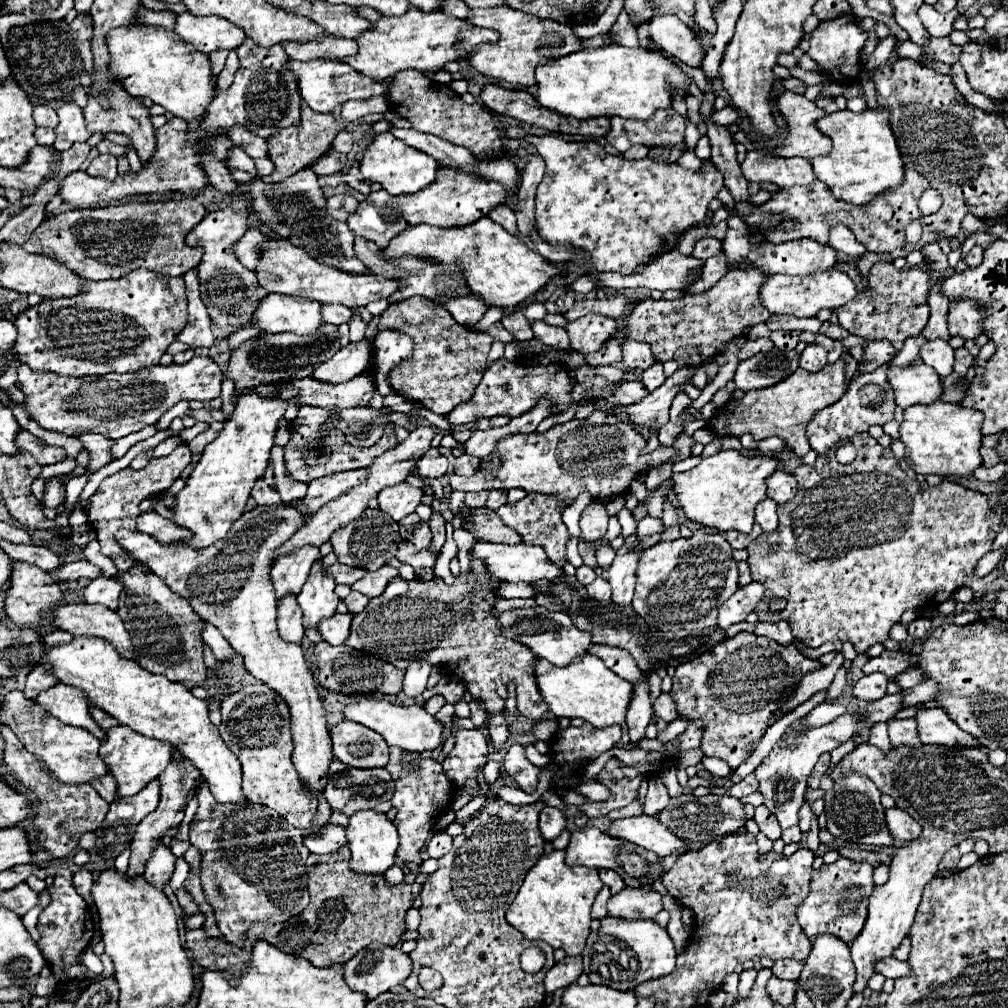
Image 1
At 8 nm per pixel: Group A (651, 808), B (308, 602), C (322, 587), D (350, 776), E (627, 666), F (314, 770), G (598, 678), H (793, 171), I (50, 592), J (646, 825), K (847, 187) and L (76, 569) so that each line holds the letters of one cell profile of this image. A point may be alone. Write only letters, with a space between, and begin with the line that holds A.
A
B C
D
E
F
G
H
I
J
K
L

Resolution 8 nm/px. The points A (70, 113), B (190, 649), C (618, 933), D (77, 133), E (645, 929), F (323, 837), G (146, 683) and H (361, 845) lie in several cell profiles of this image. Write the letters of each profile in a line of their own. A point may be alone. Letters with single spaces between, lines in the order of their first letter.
A D
B
C E
F
G
H

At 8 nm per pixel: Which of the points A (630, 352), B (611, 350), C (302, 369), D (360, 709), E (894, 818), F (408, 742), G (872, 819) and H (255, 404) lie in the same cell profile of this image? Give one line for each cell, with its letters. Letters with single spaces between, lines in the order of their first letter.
A
B
C
D F
E
G
H

